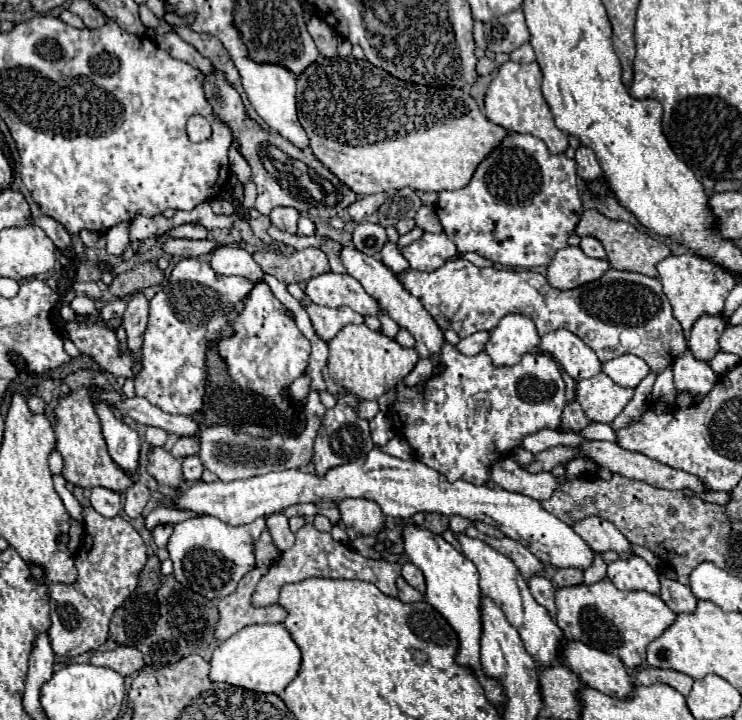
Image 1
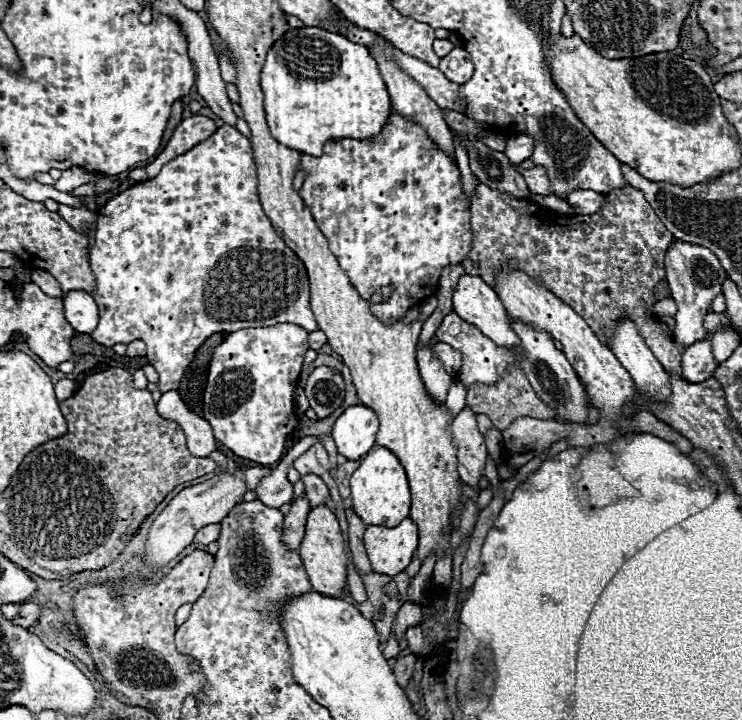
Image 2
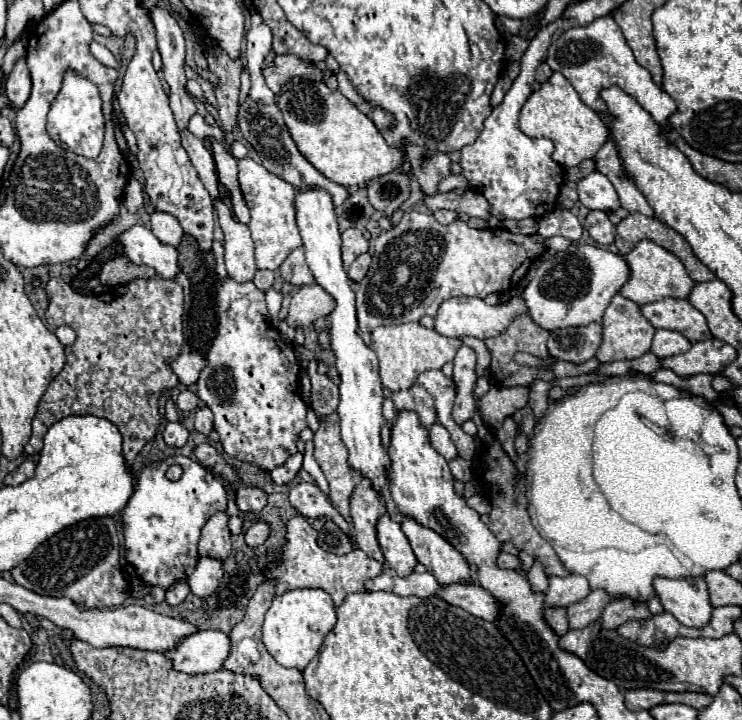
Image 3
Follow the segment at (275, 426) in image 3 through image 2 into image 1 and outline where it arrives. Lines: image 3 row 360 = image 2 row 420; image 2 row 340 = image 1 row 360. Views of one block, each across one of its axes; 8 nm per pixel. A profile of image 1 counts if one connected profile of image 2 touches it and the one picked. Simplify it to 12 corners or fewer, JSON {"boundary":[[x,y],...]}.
{"boundary":[[256,282],[218,340],[228,376],[290,422],[310,342]]}

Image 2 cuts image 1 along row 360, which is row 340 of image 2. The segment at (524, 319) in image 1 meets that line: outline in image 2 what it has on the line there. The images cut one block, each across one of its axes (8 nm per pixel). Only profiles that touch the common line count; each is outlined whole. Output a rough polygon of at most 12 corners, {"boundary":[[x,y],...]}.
{"boundary":[[462,274],[454,312],[498,346],[516,346],[508,314],[480,276]]}

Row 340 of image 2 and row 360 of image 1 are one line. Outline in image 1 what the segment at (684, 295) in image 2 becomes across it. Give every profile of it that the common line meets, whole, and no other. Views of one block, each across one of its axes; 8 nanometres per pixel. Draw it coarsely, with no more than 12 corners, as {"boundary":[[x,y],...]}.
{"boundary":[[688,350],[674,362],[676,392],[706,396],[716,374]]}

